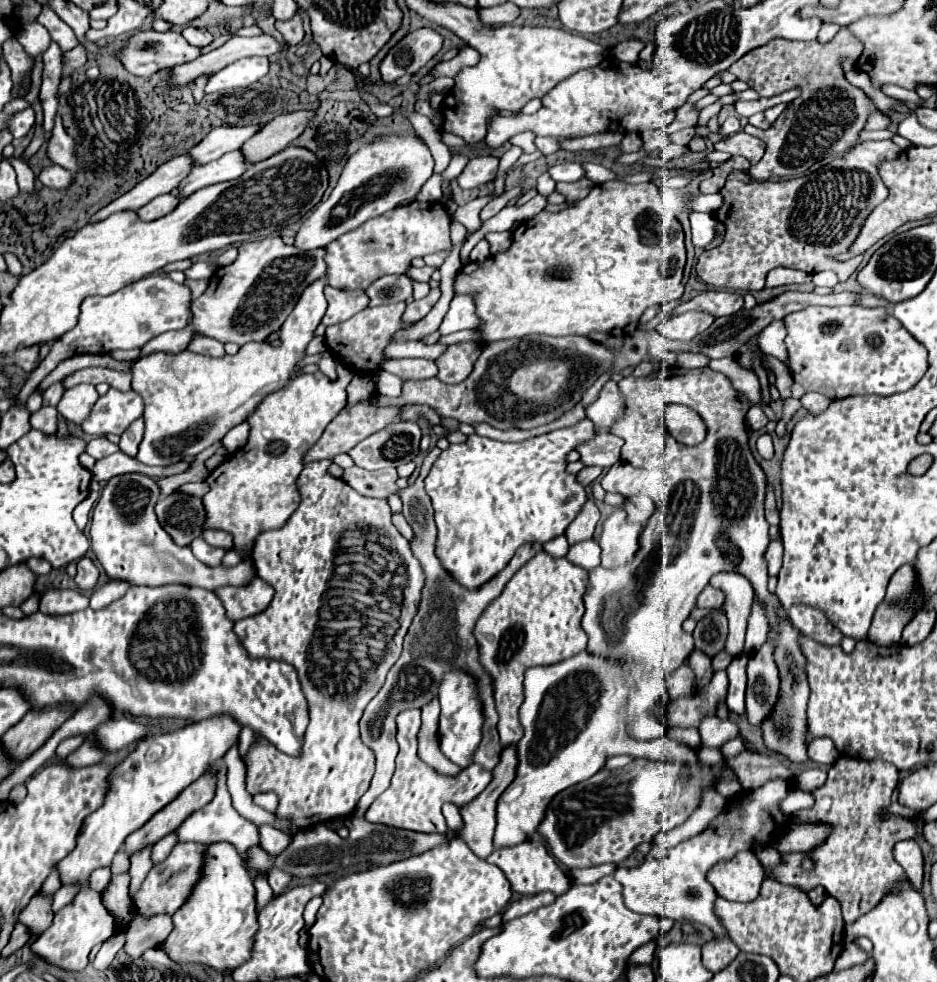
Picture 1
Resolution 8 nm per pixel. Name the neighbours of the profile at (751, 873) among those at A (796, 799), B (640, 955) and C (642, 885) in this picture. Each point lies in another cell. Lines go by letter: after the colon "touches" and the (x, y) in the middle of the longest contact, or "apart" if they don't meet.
A: apart
B: apart
C: touches (715, 864)

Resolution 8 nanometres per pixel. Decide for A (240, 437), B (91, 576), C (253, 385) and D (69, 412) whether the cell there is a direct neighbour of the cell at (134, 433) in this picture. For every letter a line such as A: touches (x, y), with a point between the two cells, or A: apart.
A: apart
B: apart
C: touches (142, 437)
D: apart

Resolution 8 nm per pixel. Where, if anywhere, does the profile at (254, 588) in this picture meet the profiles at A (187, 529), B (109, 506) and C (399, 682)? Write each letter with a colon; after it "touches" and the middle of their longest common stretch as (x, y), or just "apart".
A: apart
B: touches (236, 587)
C: apart

